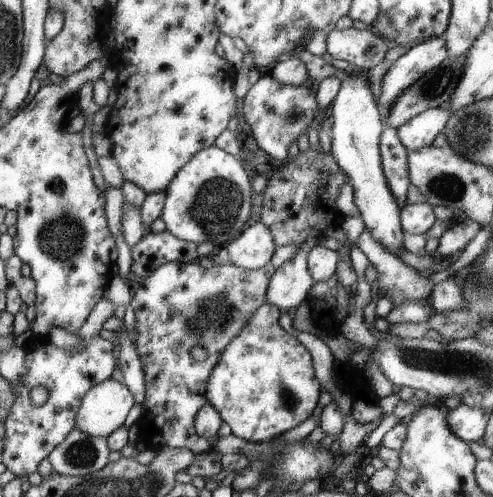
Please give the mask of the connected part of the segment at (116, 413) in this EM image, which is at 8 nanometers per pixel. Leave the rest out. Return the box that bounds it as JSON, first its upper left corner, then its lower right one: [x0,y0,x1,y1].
[76,375,135,438]

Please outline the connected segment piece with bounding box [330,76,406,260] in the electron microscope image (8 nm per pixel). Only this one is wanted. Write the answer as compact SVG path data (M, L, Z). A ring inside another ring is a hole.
M346 76L341 80L340 90L330 106L333 120L331 130L331 153L339 167L349 178L354 189L354 204L358 206L365 229L372 234L398 260L405 253L404 236L401 227L401 211L394 194L390 192L381 165L379 138L385 129L382 114L378 112L370 82L360 76Z

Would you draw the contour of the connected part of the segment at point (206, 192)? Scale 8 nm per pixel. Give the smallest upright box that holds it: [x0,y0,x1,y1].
[161,145,253,249]

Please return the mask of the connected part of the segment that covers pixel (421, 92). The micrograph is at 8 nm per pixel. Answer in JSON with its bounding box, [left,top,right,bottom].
[384,52,467,128]

